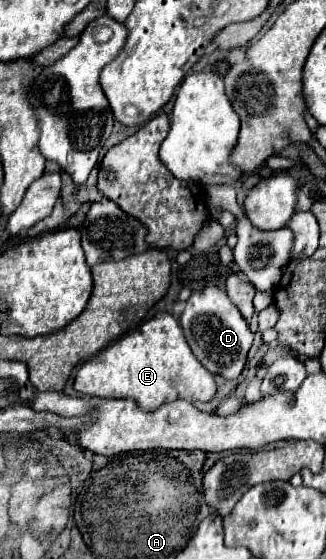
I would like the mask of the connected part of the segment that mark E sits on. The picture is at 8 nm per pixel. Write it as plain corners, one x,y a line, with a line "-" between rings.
158,312
140,328
128,332
100,350
94,358
86,360
74,378
74,390
98,398
132,398
140,408
156,410
160,404
176,398
208,402
216,392
216,382
192,356
178,320
168,312

